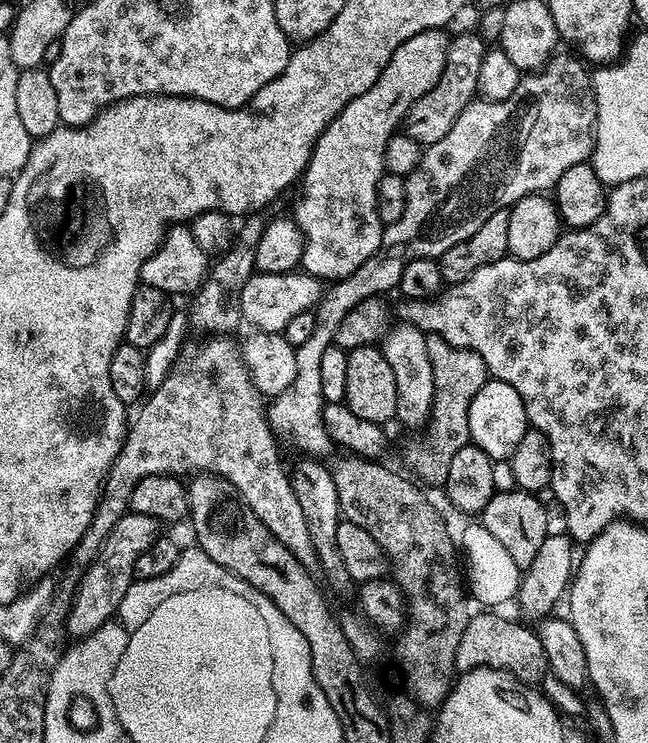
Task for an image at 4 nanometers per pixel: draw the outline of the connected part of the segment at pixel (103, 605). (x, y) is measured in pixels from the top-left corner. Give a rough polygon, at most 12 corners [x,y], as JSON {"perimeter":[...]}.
{"perimeter":[[118,518],[80,579],[69,637],[89,636],[119,613],[138,554],[161,521]]}

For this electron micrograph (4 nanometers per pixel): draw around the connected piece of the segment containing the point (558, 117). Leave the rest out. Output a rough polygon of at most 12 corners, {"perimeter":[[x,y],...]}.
{"perimeter":[[583,59],[474,98],[404,181],[380,249],[329,283],[267,405],[277,441],[334,448],[318,362],[405,260],[555,189],[596,142]]}

